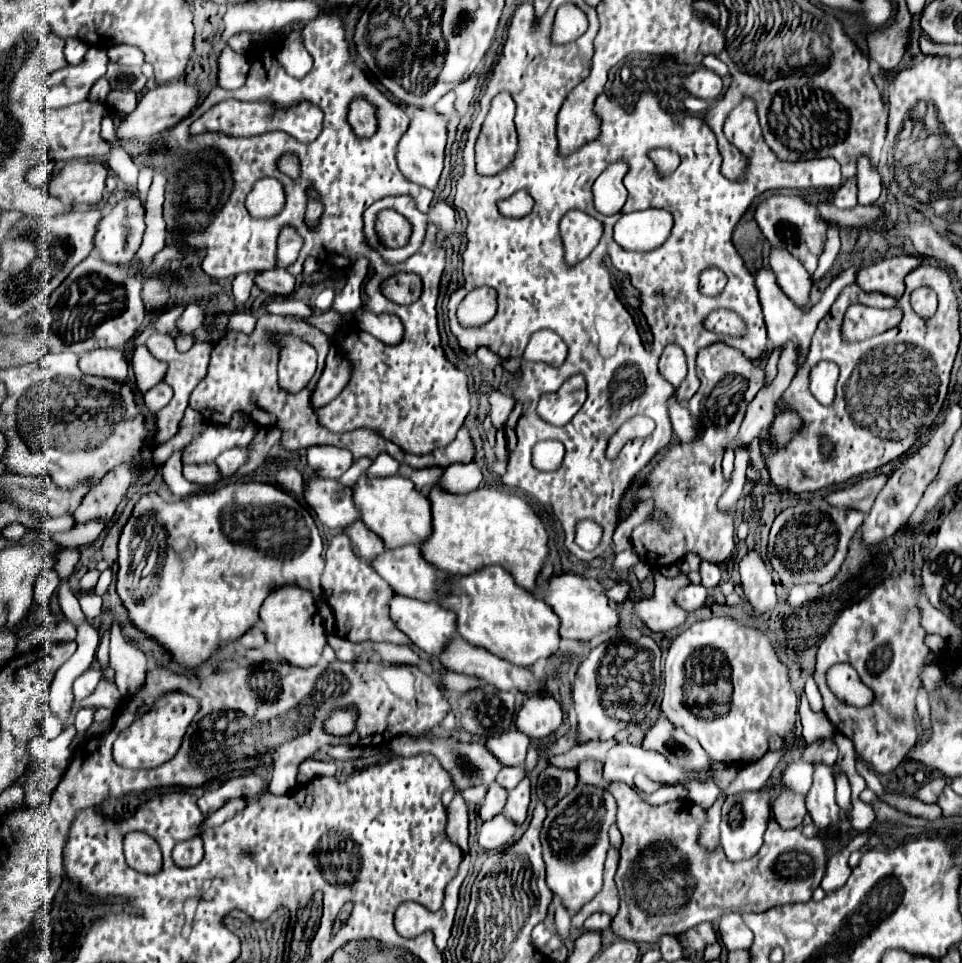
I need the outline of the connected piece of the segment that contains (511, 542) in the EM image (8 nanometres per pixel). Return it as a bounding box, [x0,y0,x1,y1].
[420,486,548,592]

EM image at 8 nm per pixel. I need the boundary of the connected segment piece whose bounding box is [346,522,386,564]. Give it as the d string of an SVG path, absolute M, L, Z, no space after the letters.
M356 522L354 526L350 526L348 536L352 538L352 546L356 556L360 556L362 560L366 560L368 564L372 564L372 560L380 554L384 554L386 546L380 540L380 536L376 536L376 532L372 532L364 522Z

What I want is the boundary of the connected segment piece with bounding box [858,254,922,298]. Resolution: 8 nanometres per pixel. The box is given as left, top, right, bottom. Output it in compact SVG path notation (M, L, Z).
M906 254L884 258L872 266L860 268L858 284L868 292L876 290L876 292L900 298L904 292L904 276L920 264L922 264L920 258L906 256Z

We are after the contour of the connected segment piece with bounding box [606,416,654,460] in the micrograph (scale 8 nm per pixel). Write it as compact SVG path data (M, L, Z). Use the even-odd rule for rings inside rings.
M634 416L630 418L608 442L608 450L606 456L610 460L614 460L618 456L618 452L622 450L622 446L630 440L630 438L638 438L638 436L650 436L654 432L654 420L646 418L646 416Z

